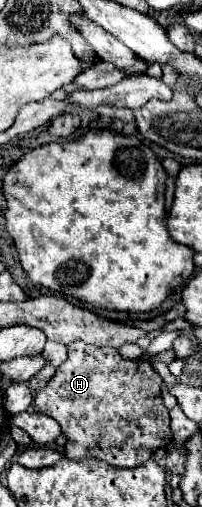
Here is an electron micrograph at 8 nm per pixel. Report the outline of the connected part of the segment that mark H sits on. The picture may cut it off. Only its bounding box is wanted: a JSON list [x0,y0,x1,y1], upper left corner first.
[35,341,171,467]

